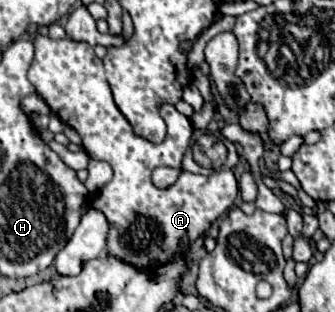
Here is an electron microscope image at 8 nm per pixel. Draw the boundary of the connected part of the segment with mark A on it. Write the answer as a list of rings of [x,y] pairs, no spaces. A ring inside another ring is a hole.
[[[37,34],[33,44],[35,60],[29,68],[29,82],[47,106],[55,110],[65,124],[79,132],[87,154],[113,166],[113,180],[91,198],[91,204],[95,204],[95,208],[111,220],[107,254],[119,256],[139,268],[165,264],[177,254],[187,254],[189,244],[233,206],[239,194],[233,172],[223,170],[209,176],[199,176],[181,168],[183,154],[191,142],[193,126],[191,120],[177,112],[171,104],[161,106],[161,116],[167,124],[167,138],[161,144],[151,144],[135,136],[129,122],[113,102],[103,62],[95,56],[87,42],[69,38],[51,40],[49,36]],[[159,166],[181,170],[177,182],[165,190],[155,188],[151,182],[151,174]]]

